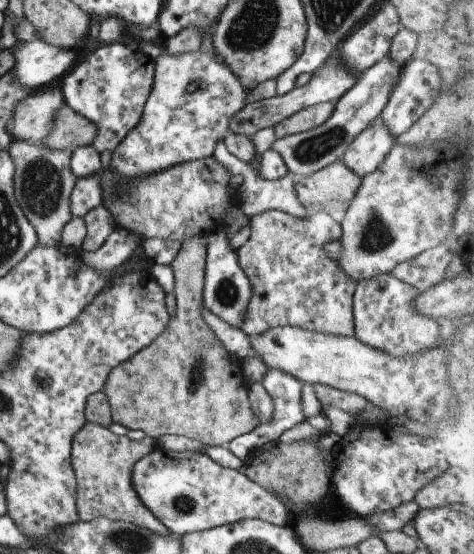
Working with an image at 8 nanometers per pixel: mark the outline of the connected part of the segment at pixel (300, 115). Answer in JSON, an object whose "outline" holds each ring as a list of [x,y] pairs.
{"outline":[[[336,101],[321,102],[281,120],[273,127],[276,139],[306,132],[325,123],[331,117],[335,106]]]}

